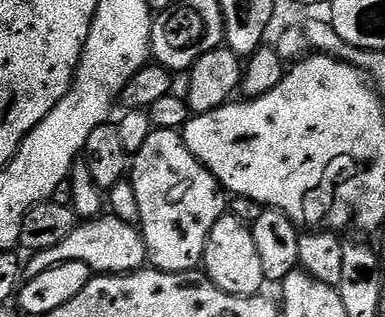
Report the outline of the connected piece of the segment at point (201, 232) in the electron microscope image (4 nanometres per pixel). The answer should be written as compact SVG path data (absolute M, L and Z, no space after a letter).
M153 130L146 145L134 153L130 182L138 201L138 226L148 246L147 262L155 270L195 271L204 262L210 229L226 211L226 195L216 176L190 153L180 131Z

